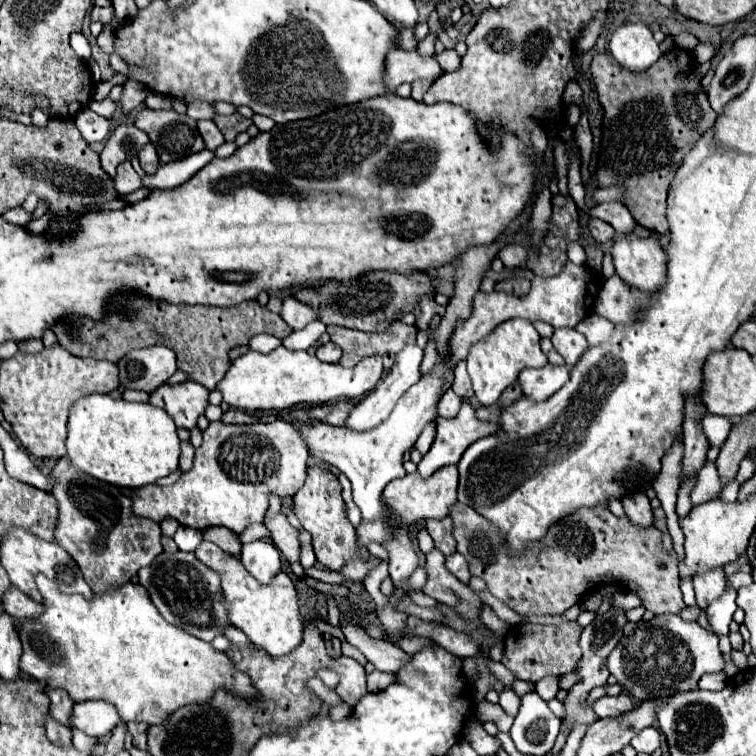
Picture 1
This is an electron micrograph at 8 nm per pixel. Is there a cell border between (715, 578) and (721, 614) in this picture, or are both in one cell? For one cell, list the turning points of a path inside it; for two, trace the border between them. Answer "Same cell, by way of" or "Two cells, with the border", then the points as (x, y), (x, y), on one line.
Two cells, with the border (706, 609), (707, 606), (709, 606), (709, 604), (713, 600), (715, 600), (715, 598), (718, 598), (724, 592), (724, 589), (728, 587), (729, 584)

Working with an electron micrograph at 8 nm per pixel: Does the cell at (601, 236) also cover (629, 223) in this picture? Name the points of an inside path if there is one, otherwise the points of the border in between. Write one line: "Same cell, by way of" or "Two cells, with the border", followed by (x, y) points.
Two cells, with the border (590, 217), (600, 218), (601, 220), (607, 222), (607, 224), (610, 224), (616, 230), (617, 236)

